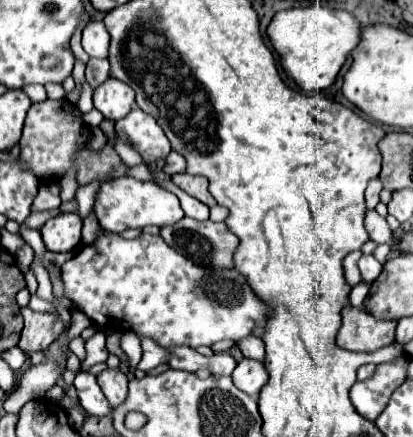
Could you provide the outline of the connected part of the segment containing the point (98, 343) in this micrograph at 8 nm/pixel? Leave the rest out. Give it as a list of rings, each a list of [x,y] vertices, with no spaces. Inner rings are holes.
[[[102,331],[94,333],[88,341],[86,341],[86,359],[82,361],[82,369],[88,371],[92,365],[96,363],[104,363],[108,359],[108,351],[106,351],[106,335]]]

